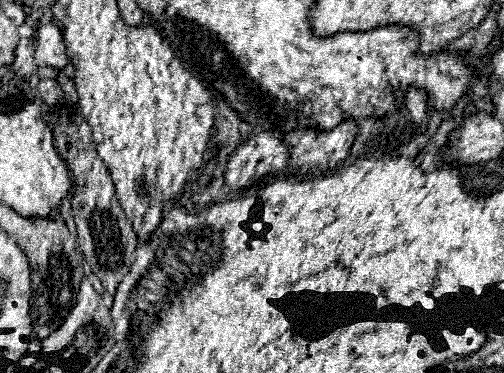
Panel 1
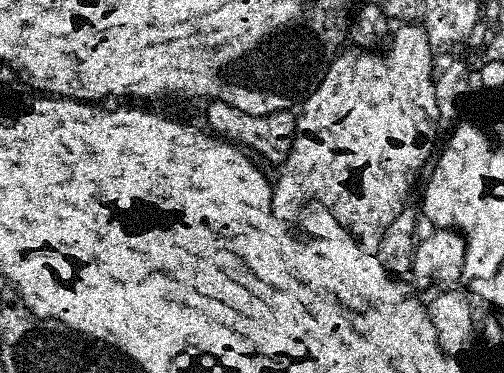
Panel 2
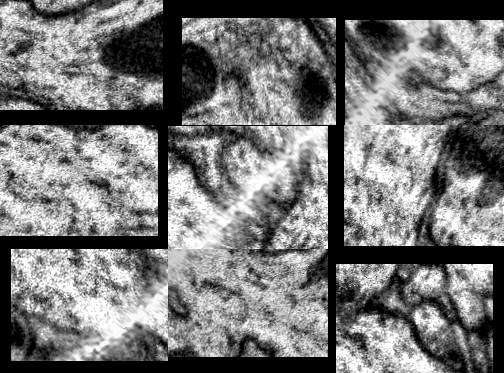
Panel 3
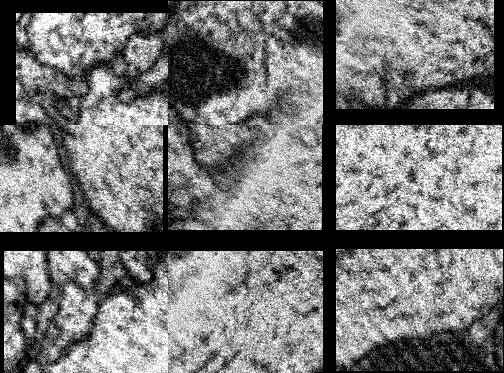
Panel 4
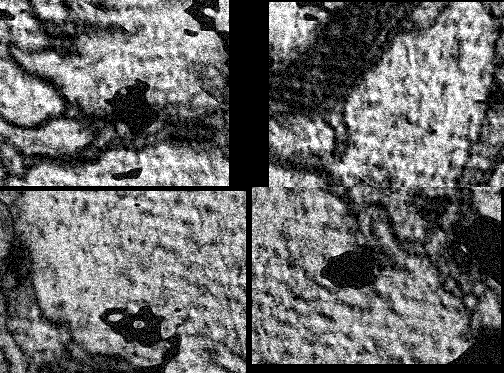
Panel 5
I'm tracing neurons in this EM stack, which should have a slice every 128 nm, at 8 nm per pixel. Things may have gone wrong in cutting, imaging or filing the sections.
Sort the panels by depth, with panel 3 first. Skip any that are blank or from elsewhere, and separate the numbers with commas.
3, 4, 2, 5, 1

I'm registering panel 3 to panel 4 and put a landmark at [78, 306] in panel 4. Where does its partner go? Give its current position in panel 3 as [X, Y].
[430, 315]

